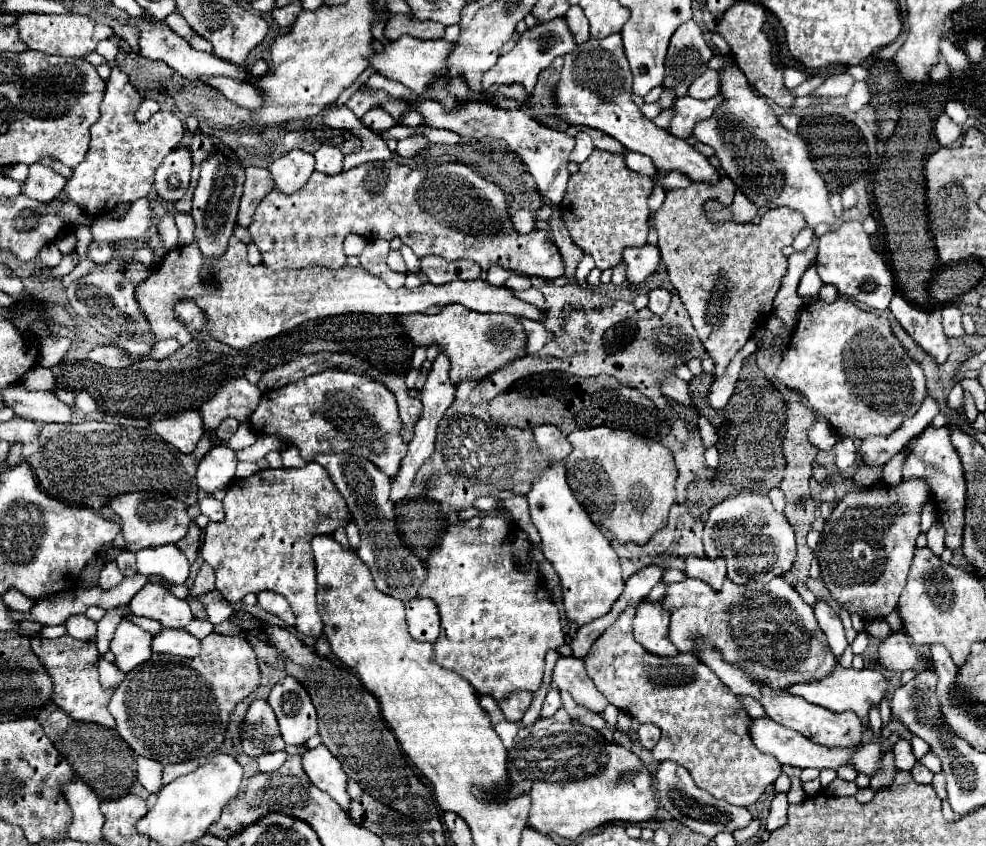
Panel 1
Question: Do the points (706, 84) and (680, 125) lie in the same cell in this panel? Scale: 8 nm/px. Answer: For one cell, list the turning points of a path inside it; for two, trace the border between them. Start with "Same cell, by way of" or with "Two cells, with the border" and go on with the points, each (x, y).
Two cells, with the border (687, 94), (689, 94), (691, 97), (694, 97), (695, 99), (707, 100), (712, 99), (713, 97), (715, 97), (715, 95), (718, 95), (720, 92)

